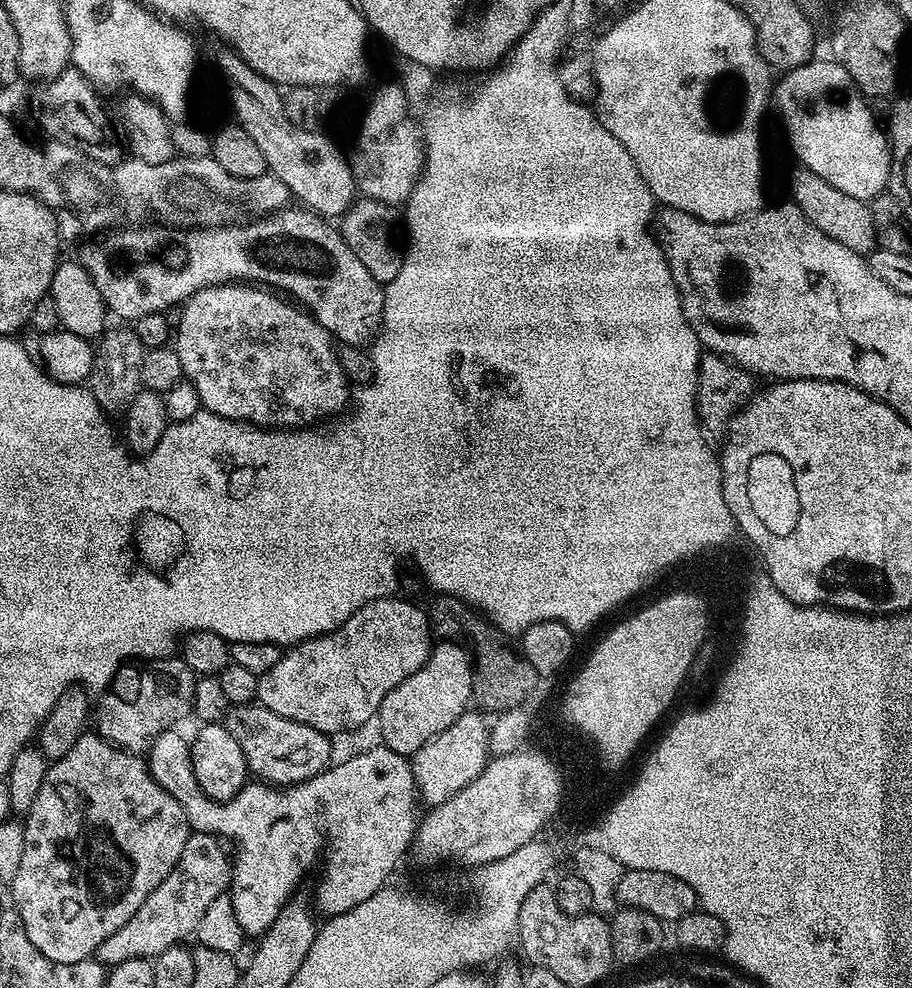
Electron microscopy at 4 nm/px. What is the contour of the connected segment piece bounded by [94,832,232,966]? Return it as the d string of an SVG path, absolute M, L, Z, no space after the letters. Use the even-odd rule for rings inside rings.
M192 832L186 842L186 850L182 850L182 858L178 858L178 866L174 870L170 870L170 874L166 874L166 878L162 878L162 882L158 882L158 886L150 894L150 898L146 898L146 902L142 902L142 906L138 906L138 910L134 910L134 918L130 918L130 922L126 922L126 926L114 930L114 934L110 934L110 938L106 938L106 942L102 942L102 946L98 946L94 958L106 966L130 962L130 958L152 960L158 954L162 954L162 950L170 950L170 946L187 941L187 936L191 937L202 922L202 918L206 918L206 910L209 906L217 904L223 897L220 895L223 892L225 895L229 891L231 882L232 856L229 849L215 836L205 832Z

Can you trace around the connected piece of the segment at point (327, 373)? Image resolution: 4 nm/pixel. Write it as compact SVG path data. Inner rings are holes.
M229 282L198 290L189 300L184 301L179 309L179 312L181 311L180 321L175 321L174 324L174 347L178 354L178 362L182 362L184 380L192 384L194 390L198 392L203 411L213 412L227 420L254 424L265 430L291 430L293 428L307 428L317 422L339 417L349 407L350 385L340 365L340 359L336 353L337 345L334 343L332 335L313 316L309 316L307 311L301 310L295 303L289 302L287 299L284 301L279 300L279 298L284 299L275 291L265 290L260 286L249 286L244 282Z

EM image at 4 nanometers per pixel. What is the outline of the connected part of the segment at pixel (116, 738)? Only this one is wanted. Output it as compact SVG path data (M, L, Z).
M178 656L164 657L160 660L151 661L140 676L140 689L136 692L133 700L127 700L124 696L108 696L104 694L99 697L100 705L94 708L94 728L103 738L116 747L124 749L126 752L143 753L151 747L154 738L158 735L175 729L187 715L193 711L194 692L198 678L194 672L186 666L184 660Z

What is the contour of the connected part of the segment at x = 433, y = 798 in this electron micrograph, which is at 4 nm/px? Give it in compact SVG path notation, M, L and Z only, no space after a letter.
M469 710L461 714L454 726L446 726L442 734L430 738L426 746L418 749L410 758L412 773L416 779L416 791L425 805L435 806L446 802L446 798L454 798L458 790L470 786L478 774L487 766L490 753L488 751L489 721L479 711Z

